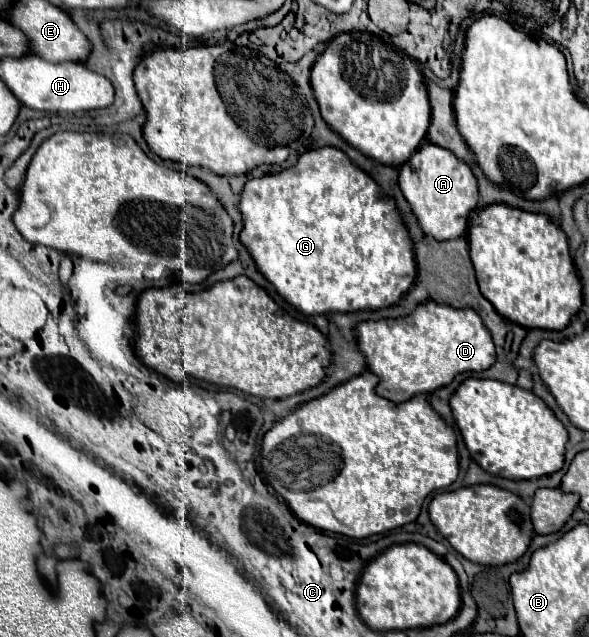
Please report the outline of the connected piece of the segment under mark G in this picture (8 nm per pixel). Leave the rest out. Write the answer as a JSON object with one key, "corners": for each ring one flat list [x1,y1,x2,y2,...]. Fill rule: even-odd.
{"corners":[[339,148,307,150,291,168,249,180,241,192,239,212,245,222,239,240,251,254,257,270,275,286,279,296,303,314,385,308,397,304,411,280,415,280,411,240,399,220,395,200]]}

